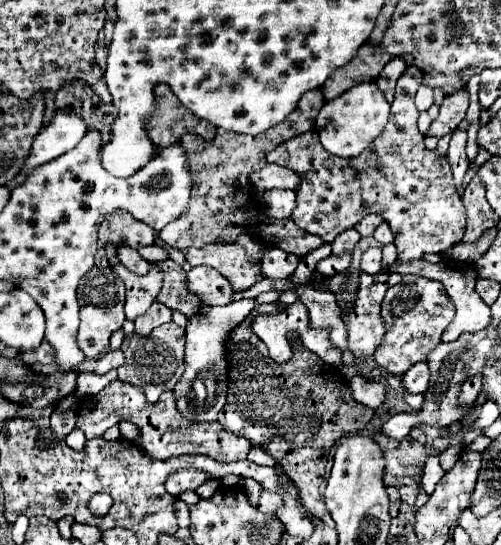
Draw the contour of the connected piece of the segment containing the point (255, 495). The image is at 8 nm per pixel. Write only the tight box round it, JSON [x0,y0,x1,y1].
[242,478,262,506]

